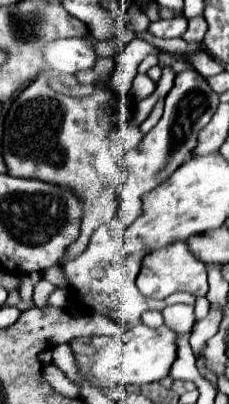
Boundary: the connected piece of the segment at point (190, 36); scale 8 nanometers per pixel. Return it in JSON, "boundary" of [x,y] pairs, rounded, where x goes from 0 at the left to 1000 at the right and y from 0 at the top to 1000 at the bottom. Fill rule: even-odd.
{"boundary":[[[838,45],[821,54],[821,74],[795,89],[795,99],[812,99],[812,104],[882,104],[891,84],[900,84],[900,69],[908,69],[908,59],[900,59],[891,45]]]}

